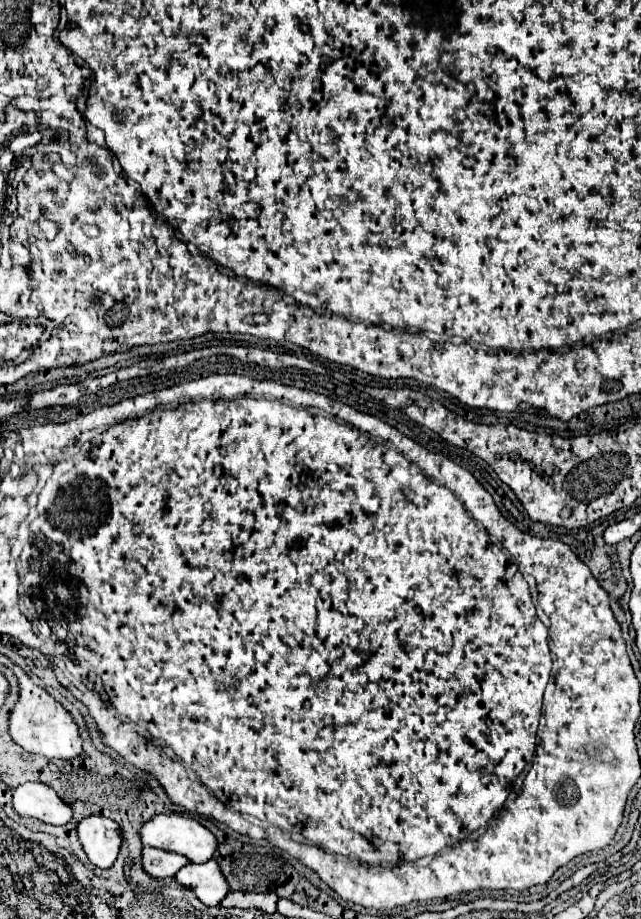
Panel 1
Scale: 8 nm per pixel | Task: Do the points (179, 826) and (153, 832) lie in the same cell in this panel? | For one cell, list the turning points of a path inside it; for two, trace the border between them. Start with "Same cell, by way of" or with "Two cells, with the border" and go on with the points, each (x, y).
Same cell, by way of (166, 831)

